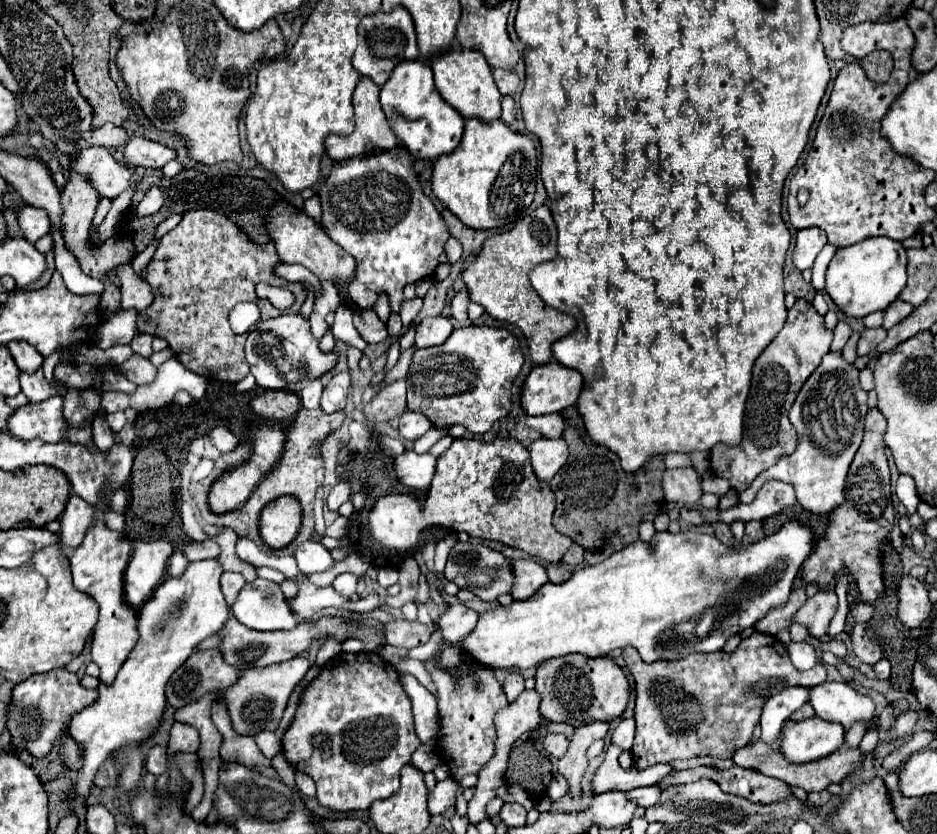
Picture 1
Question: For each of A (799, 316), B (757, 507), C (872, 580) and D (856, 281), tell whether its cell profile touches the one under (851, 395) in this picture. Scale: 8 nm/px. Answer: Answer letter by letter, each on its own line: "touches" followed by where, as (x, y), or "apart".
A: touches (791, 424)
B: touches (770, 480)
C: touches (850, 464)
D: apart

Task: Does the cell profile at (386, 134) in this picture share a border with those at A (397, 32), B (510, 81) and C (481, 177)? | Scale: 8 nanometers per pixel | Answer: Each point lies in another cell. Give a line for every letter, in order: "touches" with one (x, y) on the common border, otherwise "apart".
A: touches (371, 79)
B: apart
C: apart

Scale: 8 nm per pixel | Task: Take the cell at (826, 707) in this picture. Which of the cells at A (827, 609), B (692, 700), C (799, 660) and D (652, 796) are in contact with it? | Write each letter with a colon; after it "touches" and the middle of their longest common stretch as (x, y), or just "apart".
A: apart
B: touches (817, 684)
C: apart
D: apart

